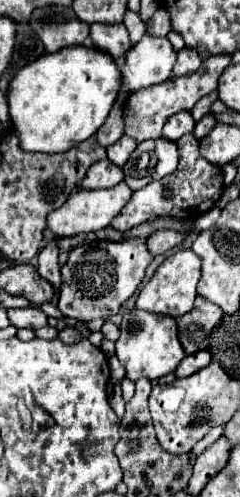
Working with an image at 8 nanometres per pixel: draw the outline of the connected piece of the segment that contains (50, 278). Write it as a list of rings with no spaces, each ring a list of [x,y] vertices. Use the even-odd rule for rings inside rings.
[[[51,240],[47,248],[39,252],[39,266],[37,266],[37,272],[45,276],[45,280],[55,288],[55,294],[59,294],[61,288],[61,266],[57,262],[57,256],[59,256],[59,248],[55,240]]]

